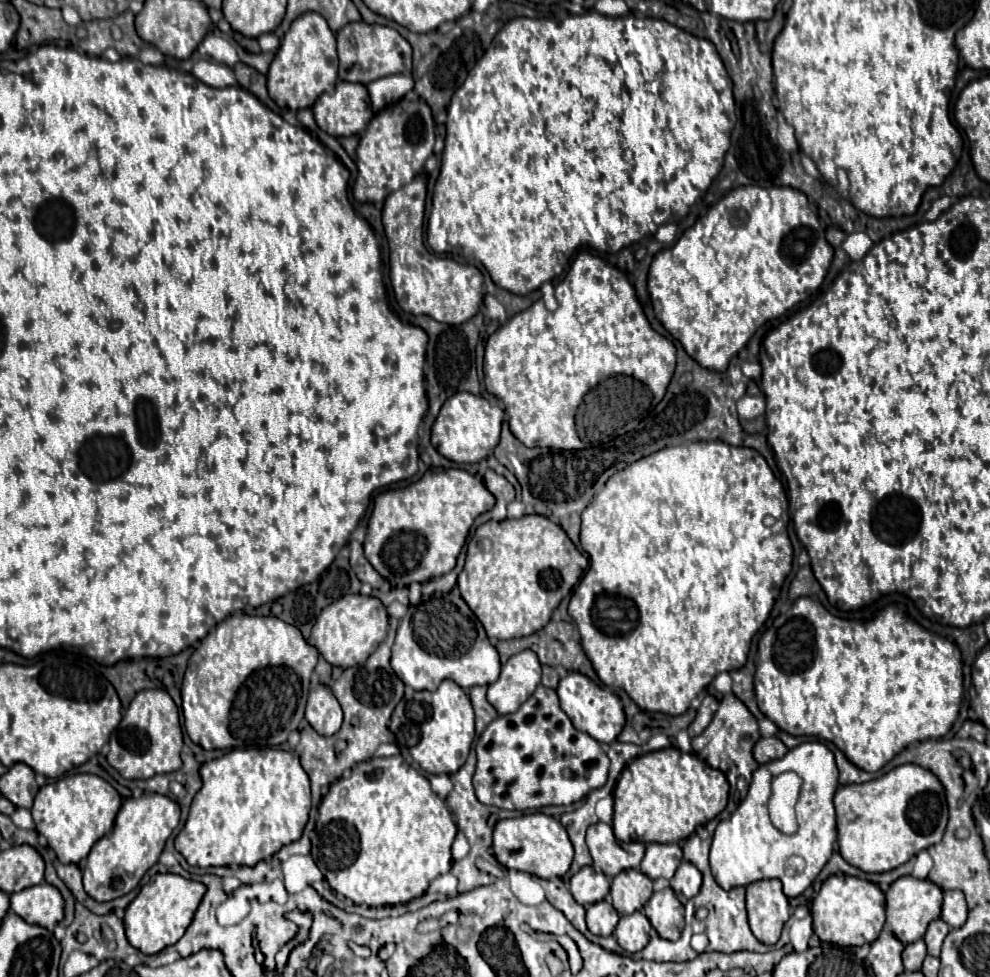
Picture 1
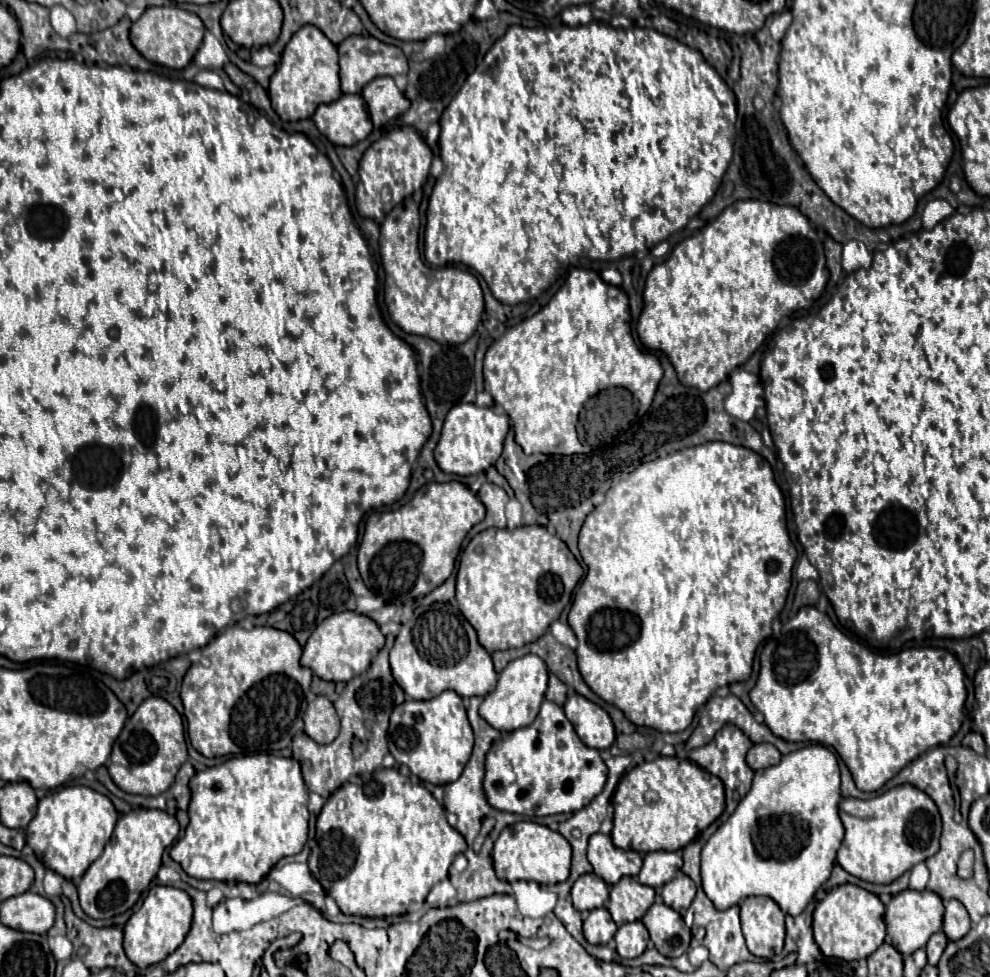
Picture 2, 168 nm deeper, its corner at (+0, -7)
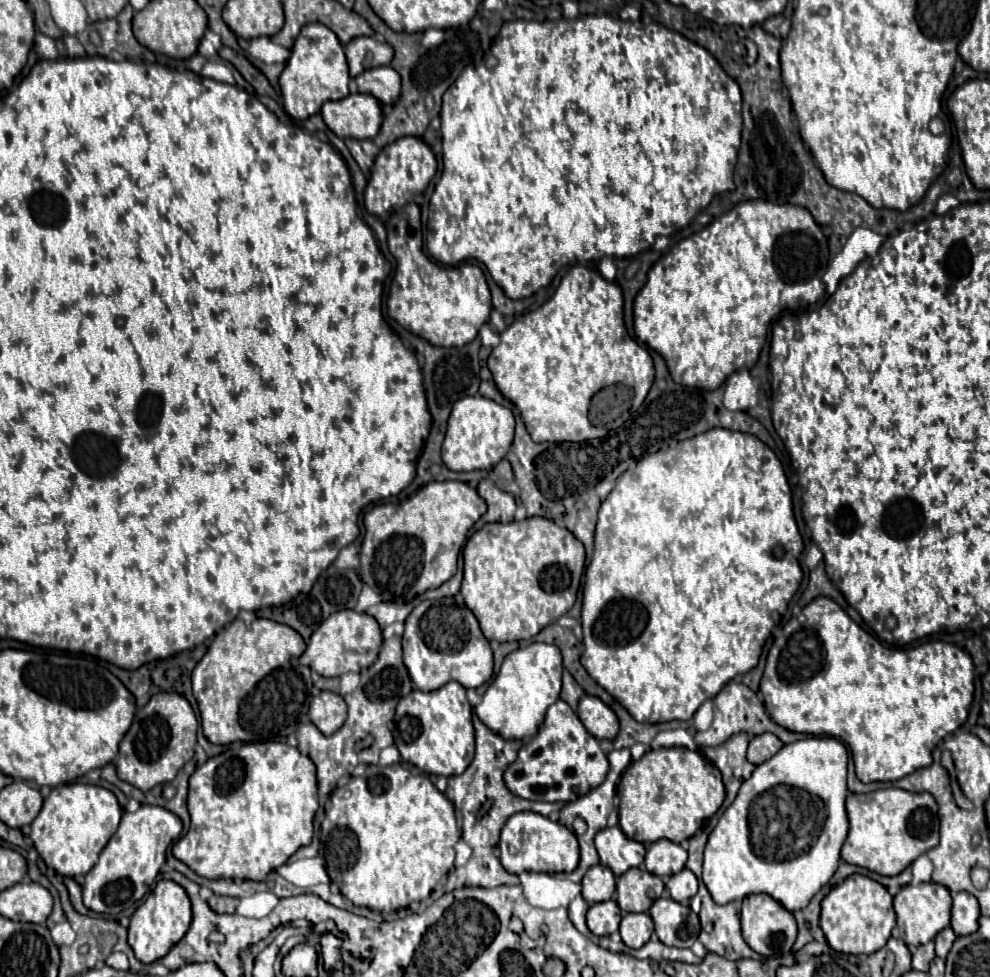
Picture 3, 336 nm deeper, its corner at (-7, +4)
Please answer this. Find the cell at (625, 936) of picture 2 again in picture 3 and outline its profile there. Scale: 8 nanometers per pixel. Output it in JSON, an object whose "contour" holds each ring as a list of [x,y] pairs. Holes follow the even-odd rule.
{"contour":[[[627,913],[621,921],[621,937],[627,947],[643,947],[653,933],[653,919],[647,913]]]}

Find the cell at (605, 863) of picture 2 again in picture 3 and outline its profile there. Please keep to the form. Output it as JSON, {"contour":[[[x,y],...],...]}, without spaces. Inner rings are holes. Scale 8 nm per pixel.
{"contour":[[[605,827],[595,837],[595,847],[601,861],[615,873],[621,875],[631,867],[639,867],[645,857],[645,847],[639,841],[625,837],[619,827]]]}

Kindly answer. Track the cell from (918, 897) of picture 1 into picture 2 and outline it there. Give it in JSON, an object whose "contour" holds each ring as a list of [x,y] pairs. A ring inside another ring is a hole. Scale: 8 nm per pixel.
{"contour":[[[904,890],[896,896],[892,896],[890,904],[886,906],[886,926],[888,926],[888,936],[892,938],[892,944],[900,950],[900,954],[908,956],[916,952],[918,948],[924,948],[928,938],[936,932],[942,930],[942,916],[944,916],[944,906],[942,898],[930,890],[916,892],[916,890]]]}

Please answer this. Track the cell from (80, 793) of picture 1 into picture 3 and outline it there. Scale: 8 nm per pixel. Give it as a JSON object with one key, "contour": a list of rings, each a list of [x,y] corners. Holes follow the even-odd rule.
{"contour":[[[65,783],[53,787],[43,801],[41,813],[31,823],[31,839],[35,831],[35,849],[53,871],[61,875],[85,875],[95,863],[109,837],[117,831],[123,809],[117,797],[99,785]]]}

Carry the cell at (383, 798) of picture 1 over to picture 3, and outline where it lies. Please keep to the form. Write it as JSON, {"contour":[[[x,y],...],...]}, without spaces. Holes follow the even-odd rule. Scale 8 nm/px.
{"contour":[[[399,763],[391,767],[367,765],[361,777],[351,777],[347,785],[337,787],[331,793],[331,803],[321,823],[321,855],[331,881],[339,885],[343,897],[353,905],[375,911],[397,911],[411,901],[427,899],[453,867],[453,847],[459,839],[461,829],[455,825],[453,803],[427,775],[413,775]]]}

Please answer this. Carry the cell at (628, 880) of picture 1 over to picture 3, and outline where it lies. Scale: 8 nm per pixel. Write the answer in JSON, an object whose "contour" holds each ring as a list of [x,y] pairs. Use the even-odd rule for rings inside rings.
{"contour":[[[633,867],[617,877],[617,905],[625,913],[649,911],[663,891],[663,881],[641,867]]]}

